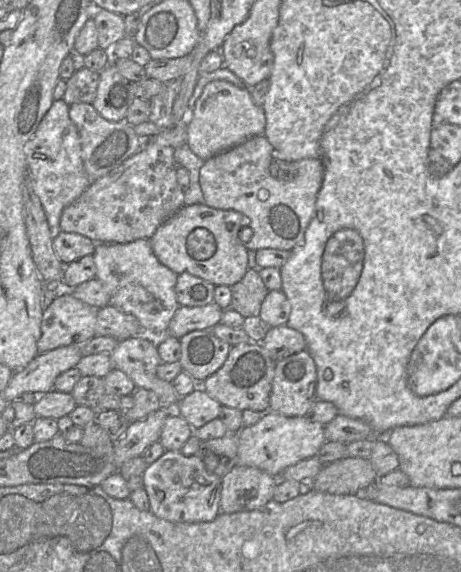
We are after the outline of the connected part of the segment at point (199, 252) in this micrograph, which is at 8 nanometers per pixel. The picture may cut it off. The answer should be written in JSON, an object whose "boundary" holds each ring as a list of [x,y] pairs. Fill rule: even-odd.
{"boundary":[[[184,205],[157,228],[150,242],[157,259],[176,274],[187,272],[215,286],[231,287],[249,269],[248,249],[239,239],[240,229],[247,224],[248,217],[235,210]]]}

